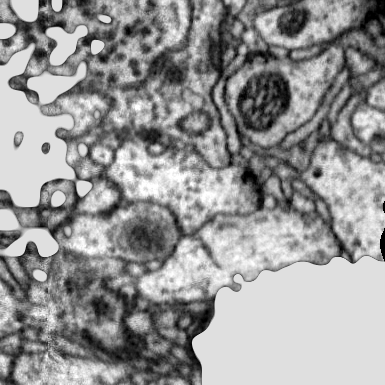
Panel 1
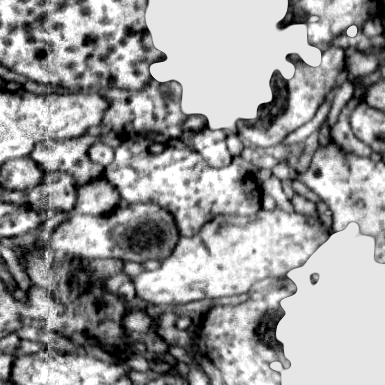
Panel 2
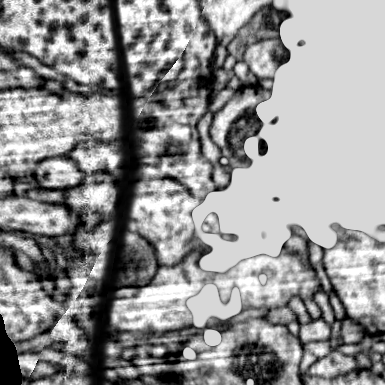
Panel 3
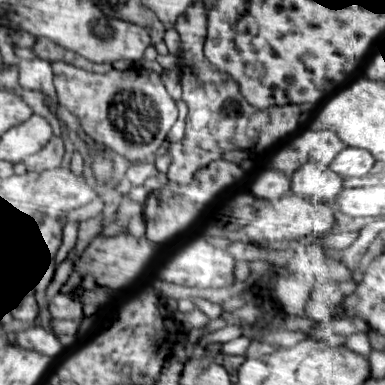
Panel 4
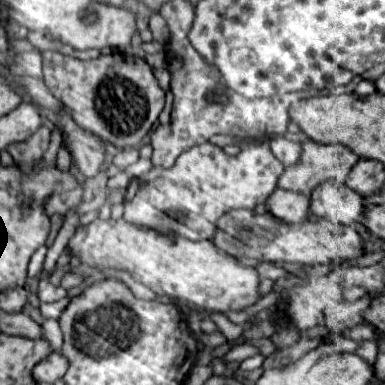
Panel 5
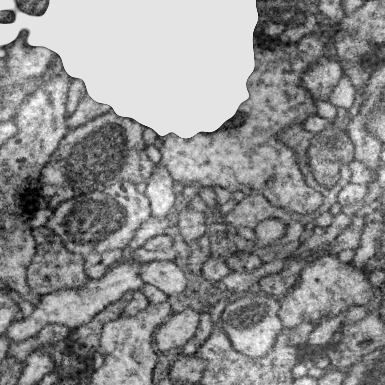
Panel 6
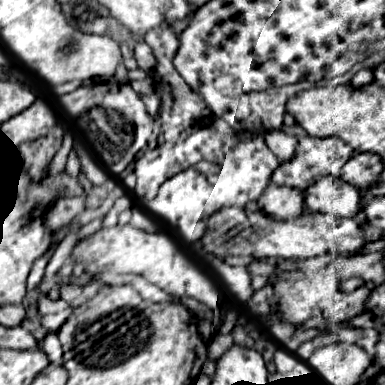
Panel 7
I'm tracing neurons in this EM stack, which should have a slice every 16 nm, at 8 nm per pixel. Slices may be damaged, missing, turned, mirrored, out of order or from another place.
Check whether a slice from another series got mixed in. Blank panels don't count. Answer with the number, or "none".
6

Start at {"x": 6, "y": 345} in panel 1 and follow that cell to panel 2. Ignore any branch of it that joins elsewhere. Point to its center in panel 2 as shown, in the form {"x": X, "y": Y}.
{"x": 9, "y": 345}

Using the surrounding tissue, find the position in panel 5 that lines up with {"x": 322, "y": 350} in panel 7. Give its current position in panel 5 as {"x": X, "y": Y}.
{"x": 325, "y": 359}

